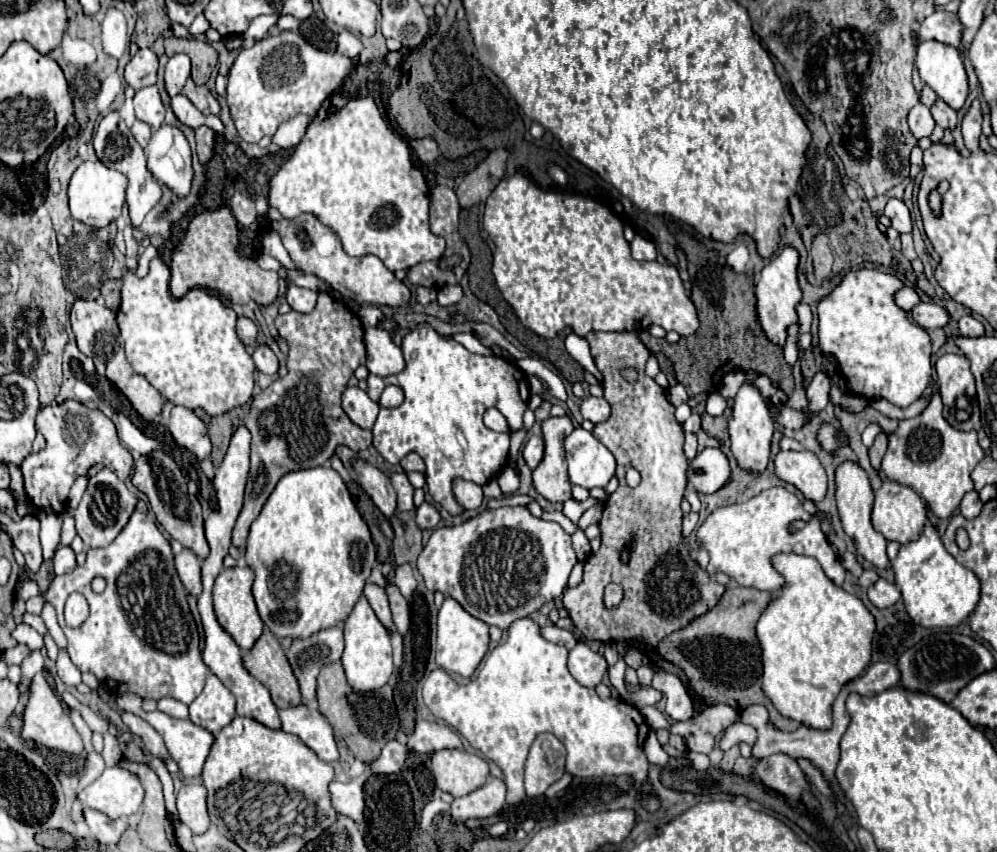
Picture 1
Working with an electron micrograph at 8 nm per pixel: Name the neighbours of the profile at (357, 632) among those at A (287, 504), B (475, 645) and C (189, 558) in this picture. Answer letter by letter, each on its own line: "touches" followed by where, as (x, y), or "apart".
A: touches (351, 610)
B: apart
C: apart

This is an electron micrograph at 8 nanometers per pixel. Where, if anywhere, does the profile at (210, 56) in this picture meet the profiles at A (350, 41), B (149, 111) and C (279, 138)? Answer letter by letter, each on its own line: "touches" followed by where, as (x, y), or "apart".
A: apart
B: apart
C: apart

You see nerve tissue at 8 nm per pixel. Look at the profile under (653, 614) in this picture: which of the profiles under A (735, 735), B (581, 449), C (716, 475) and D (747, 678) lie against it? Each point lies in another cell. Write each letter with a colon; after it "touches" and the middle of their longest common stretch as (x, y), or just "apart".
A: apart
B: touches (607, 449)
C: touches (686, 473)
D: touches (693, 620)

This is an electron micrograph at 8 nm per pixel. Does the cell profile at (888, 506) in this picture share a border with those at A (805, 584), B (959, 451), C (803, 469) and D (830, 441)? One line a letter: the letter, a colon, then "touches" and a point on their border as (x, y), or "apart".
A: apart
B: touches (912, 488)
C: apart
D: apart

